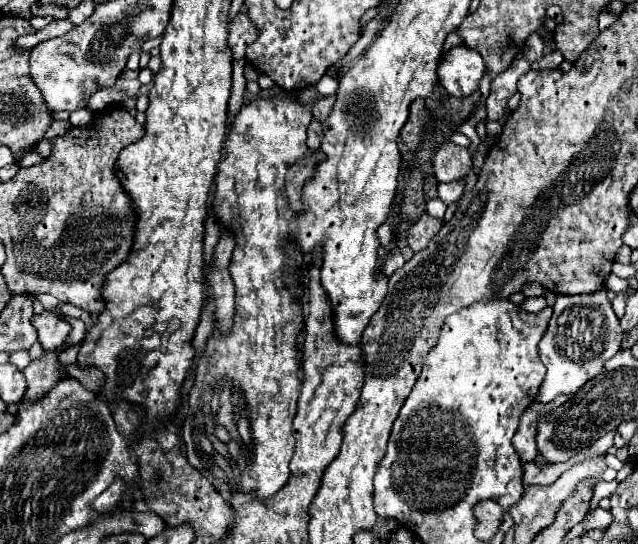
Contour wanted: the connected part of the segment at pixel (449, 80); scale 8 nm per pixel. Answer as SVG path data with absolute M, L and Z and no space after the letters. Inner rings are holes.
M463 44L447 50L437 68L441 86L457 98L469 96L473 90L477 90L483 72L485 62L481 54L477 54L475 50L467 50L467 46Z

